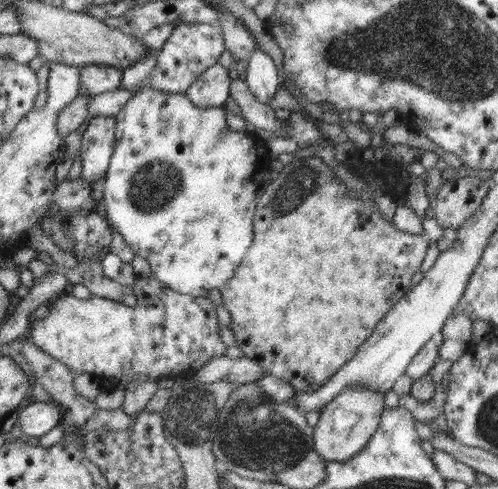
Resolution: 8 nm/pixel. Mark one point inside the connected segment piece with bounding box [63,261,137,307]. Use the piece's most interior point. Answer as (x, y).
(89, 274)

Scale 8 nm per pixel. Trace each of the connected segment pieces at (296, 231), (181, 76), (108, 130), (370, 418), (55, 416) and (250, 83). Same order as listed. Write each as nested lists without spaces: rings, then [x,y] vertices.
[[[294,156],[279,173],[280,176],[272,184],[267,184],[266,192],[257,202],[253,218],[253,241],[248,252],[240,266],[236,267],[234,276],[222,285],[219,291],[222,294],[222,305],[228,310],[232,319],[230,329],[236,338],[235,346],[240,347],[244,357],[256,361],[265,374],[289,382],[295,392],[314,392],[328,382],[333,374],[336,374],[338,369],[342,368],[356,354],[359,346],[368,340],[378,322],[411,290],[412,276],[418,272],[424,256],[426,256],[428,239],[424,234],[417,235],[398,230],[393,221],[389,222],[382,217],[372,201],[361,201],[350,194],[333,168],[320,157]]]
[[[180,24],[166,40],[150,76],[150,88],[167,93],[185,93],[208,68],[219,62],[224,53],[223,34],[210,24]]]
[[[95,116],[88,120],[82,131],[82,146],[80,158],[82,172],[80,178],[89,182],[92,188],[92,180],[103,178],[107,173],[109,162],[114,151],[115,144],[115,117]]]
[[[347,386],[320,411],[319,421],[313,428],[316,452],[326,462],[342,462],[352,458],[368,444],[370,437],[376,432],[384,409],[384,394],[365,386]]]
[[[33,402],[20,411],[17,420],[23,434],[39,438],[58,426],[61,415],[60,409],[53,403]]]
[[[256,48],[245,63],[248,69],[246,85],[262,104],[270,104],[275,92],[282,86],[278,79],[276,65],[272,57]]]

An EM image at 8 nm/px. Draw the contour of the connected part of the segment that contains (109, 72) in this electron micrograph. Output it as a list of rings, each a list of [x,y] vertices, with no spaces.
[[[87,65],[78,70],[80,76],[79,94],[96,96],[119,89],[122,71],[107,65]]]

